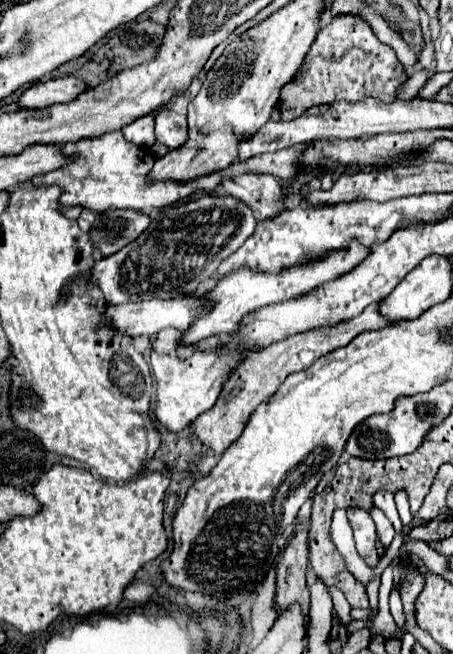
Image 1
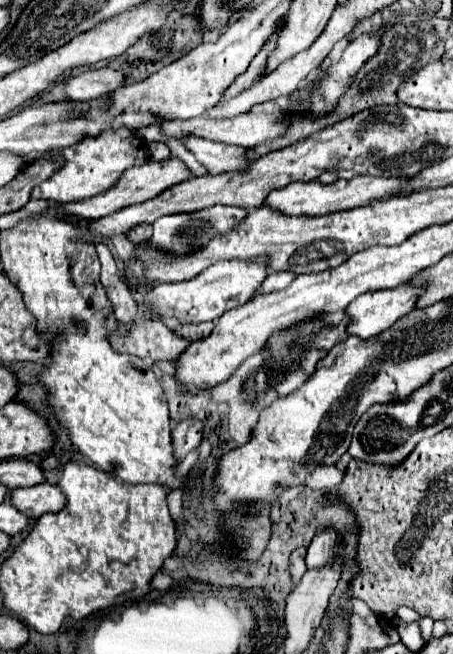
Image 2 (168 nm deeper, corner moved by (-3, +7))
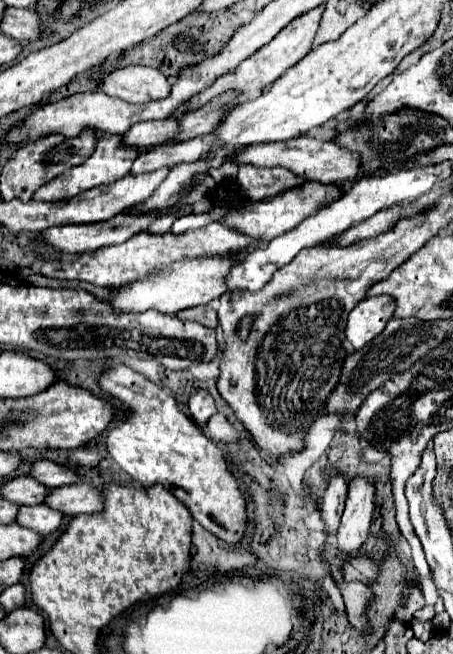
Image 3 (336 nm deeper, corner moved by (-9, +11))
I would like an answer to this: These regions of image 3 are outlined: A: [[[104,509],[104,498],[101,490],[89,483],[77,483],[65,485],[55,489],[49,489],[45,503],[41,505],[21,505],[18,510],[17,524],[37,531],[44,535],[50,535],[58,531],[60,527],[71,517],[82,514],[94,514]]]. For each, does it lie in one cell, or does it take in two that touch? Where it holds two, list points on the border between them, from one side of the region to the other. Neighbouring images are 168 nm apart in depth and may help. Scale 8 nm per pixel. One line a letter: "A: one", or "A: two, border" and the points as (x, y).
A: two, border (44, 503), (59, 510), (66, 519)

